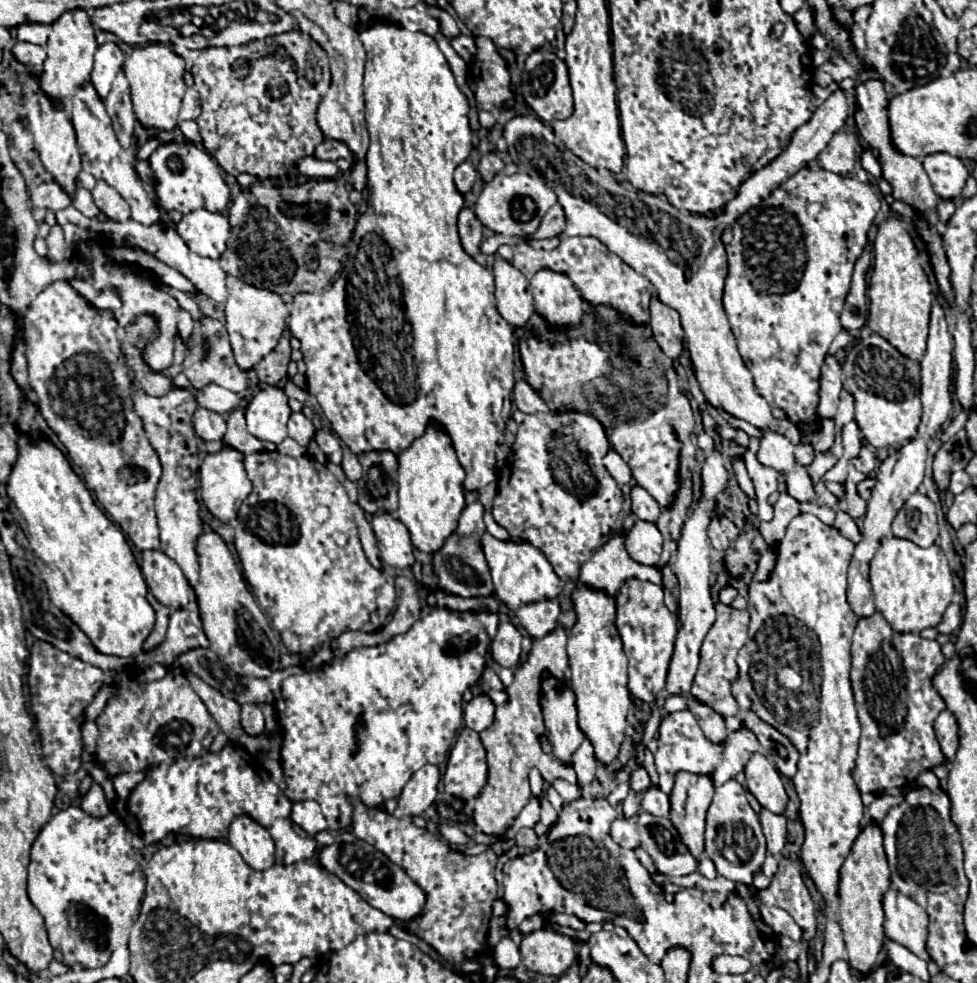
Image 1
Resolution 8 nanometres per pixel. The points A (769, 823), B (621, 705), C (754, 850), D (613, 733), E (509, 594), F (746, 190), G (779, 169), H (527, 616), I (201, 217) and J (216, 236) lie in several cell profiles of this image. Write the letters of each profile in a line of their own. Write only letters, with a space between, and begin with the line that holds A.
A
B D
C
E
F G
H
I J

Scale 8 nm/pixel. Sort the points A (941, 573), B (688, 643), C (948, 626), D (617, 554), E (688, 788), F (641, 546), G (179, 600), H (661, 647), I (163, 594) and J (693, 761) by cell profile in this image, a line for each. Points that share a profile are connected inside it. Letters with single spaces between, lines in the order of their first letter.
A
B
C
D
E
F
G I
H
J

